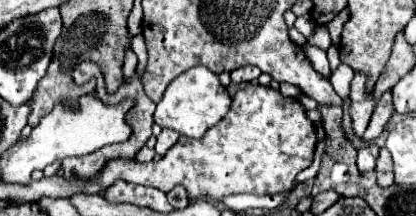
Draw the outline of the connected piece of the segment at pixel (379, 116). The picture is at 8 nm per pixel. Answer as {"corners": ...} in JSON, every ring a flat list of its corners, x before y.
{"corners":[[386,91,386,93,380,97,380,101,376,103,374,115,372,115,370,125,368,125,366,133,362,135,362,139,364,139,364,141,372,141,372,139,376,139,376,137,382,133,382,129,386,127,386,123,390,121,390,117,392,117,392,115,394,115,392,91]]}

